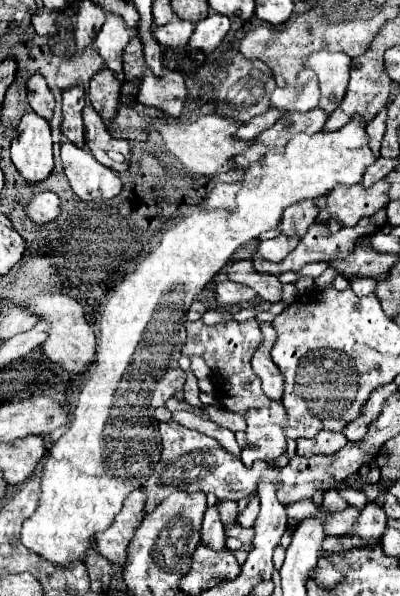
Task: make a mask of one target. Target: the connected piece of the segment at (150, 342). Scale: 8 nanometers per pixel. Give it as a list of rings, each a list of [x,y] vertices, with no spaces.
[[[358,116],[338,132],[316,132],[312,136],[296,134],[282,152],[268,150],[262,162],[252,164],[252,168],[244,174],[234,210],[196,210],[180,218],[170,230],[164,232],[158,248],[154,248],[132,274],[112,288],[100,314],[100,340],[96,344],[96,358],[90,378],[80,392],[80,402],[74,410],[74,422],[70,422],[68,432],[52,444],[44,464],[40,506],[22,526],[22,544],[28,550],[54,564],[66,564],[74,558],[86,556],[94,534],[112,524],[112,518],[120,512],[124,498],[150,478],[160,460],[162,446],[154,410],[158,402],[172,398],[186,380],[186,372],[180,368],[178,358],[186,342],[184,322],[190,304],[198,298],[202,288],[230,262],[234,250],[242,242],[258,238],[262,232],[274,230],[278,226],[278,218],[282,218],[282,212],[288,206],[302,200],[316,200],[334,190],[338,184],[358,184],[366,166],[374,164],[374,160],[376,158],[368,148],[366,130]]]

